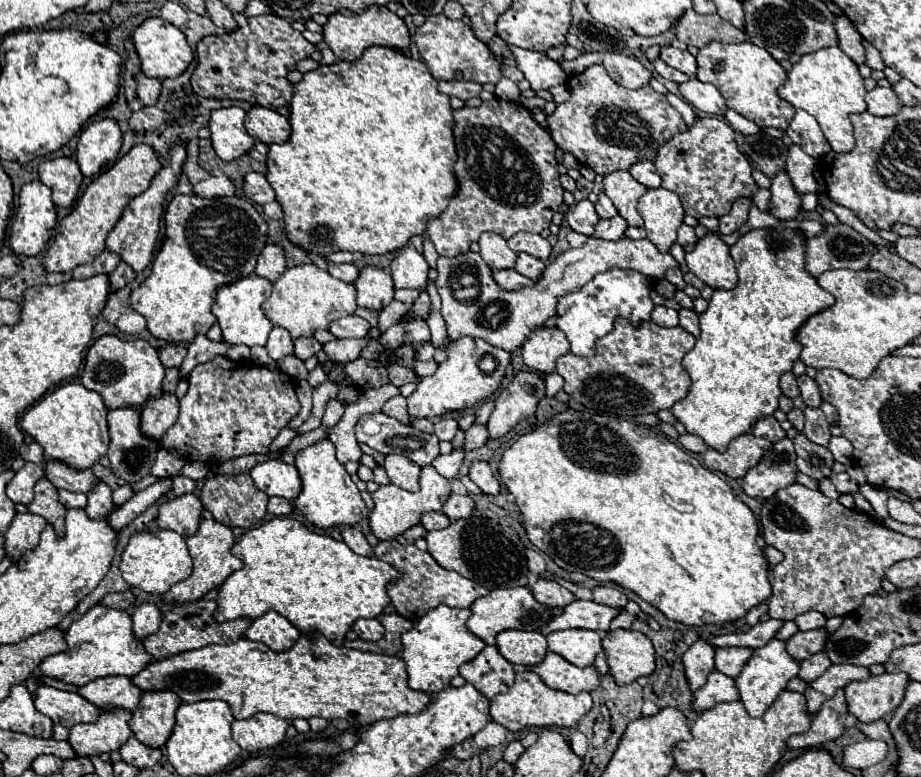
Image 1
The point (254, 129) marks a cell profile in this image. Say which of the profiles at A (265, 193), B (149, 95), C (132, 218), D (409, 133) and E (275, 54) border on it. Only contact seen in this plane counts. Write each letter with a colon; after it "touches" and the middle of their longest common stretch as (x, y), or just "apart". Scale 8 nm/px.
A: apart
B: apart
C: apart
D: touches (287, 138)
E: touches (263, 107)

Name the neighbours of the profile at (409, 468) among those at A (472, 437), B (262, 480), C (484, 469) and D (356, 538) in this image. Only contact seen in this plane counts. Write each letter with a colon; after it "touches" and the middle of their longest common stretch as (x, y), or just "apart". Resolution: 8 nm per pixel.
A: apart
B: apart
C: apart
D: apart

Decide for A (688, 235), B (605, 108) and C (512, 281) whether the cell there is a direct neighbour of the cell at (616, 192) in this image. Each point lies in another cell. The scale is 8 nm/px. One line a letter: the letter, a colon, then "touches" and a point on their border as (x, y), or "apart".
A: apart
B: touches (615, 171)
C: apart

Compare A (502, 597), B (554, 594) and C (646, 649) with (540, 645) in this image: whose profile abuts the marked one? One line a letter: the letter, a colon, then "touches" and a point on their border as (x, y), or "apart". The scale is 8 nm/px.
A: touches (515, 629)
B: apart
C: apart

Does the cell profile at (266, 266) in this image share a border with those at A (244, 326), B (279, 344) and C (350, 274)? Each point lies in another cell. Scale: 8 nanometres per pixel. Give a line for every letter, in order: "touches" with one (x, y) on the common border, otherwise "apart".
A: touches (262, 277)
B: apart
C: apart

